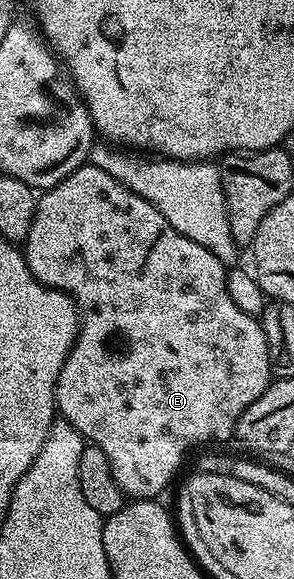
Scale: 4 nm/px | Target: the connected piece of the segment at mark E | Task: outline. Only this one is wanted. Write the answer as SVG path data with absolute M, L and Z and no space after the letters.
M85 162L74 169L62 182L47 189L36 201L34 222L30 226L30 234L23 249L28 268L40 284L45 284L57 292L66 292L76 303L78 313L78 331L76 343L64 359L60 373L56 378L56 408L63 419L69 420L84 435L85 441L97 444L108 455L110 470L114 474L114 482L118 482L120 491L132 500L150 500L159 497L159 492L168 488L168 483L176 476L176 471L184 464L191 448L199 444L208 444L211 440L232 440L238 418L245 408L249 408L255 400L268 388L274 376L274 365L268 357L266 334L262 330L259 319L234 306L234 298L226 290L225 261L219 260L206 246L198 246L198 242L190 242L146 198L134 194L120 180L114 179L109 172L96 167L95 163Z

